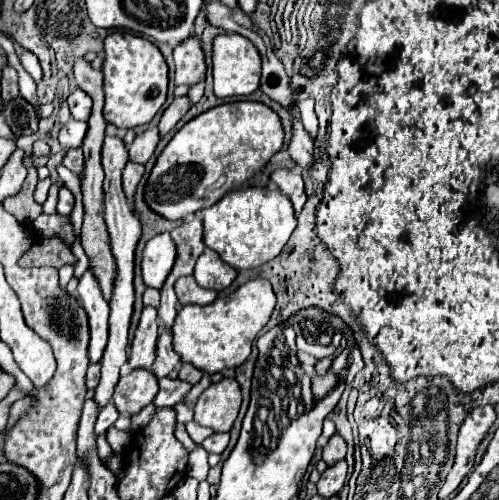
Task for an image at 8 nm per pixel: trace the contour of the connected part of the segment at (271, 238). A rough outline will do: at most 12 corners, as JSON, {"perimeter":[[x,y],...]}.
{"perimeter":[[258,186],[202,210],[204,244],[236,270],[276,258],[290,198]]}

